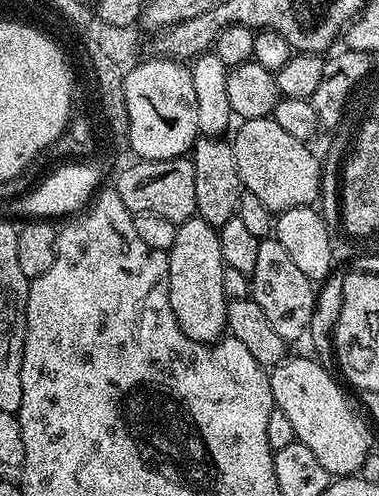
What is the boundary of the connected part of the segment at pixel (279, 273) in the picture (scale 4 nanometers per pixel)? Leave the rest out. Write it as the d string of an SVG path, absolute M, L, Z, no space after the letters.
M276 237L260 239L259 253L251 275L251 297L255 304L259 304L259 308L263 308L263 316L267 316L271 328L275 328L275 332L279 332L287 344L293 344L296 338L304 339L308 335L317 293L315 283L303 276L301 269L292 262L291 256L287 256L283 244L279 244Z

